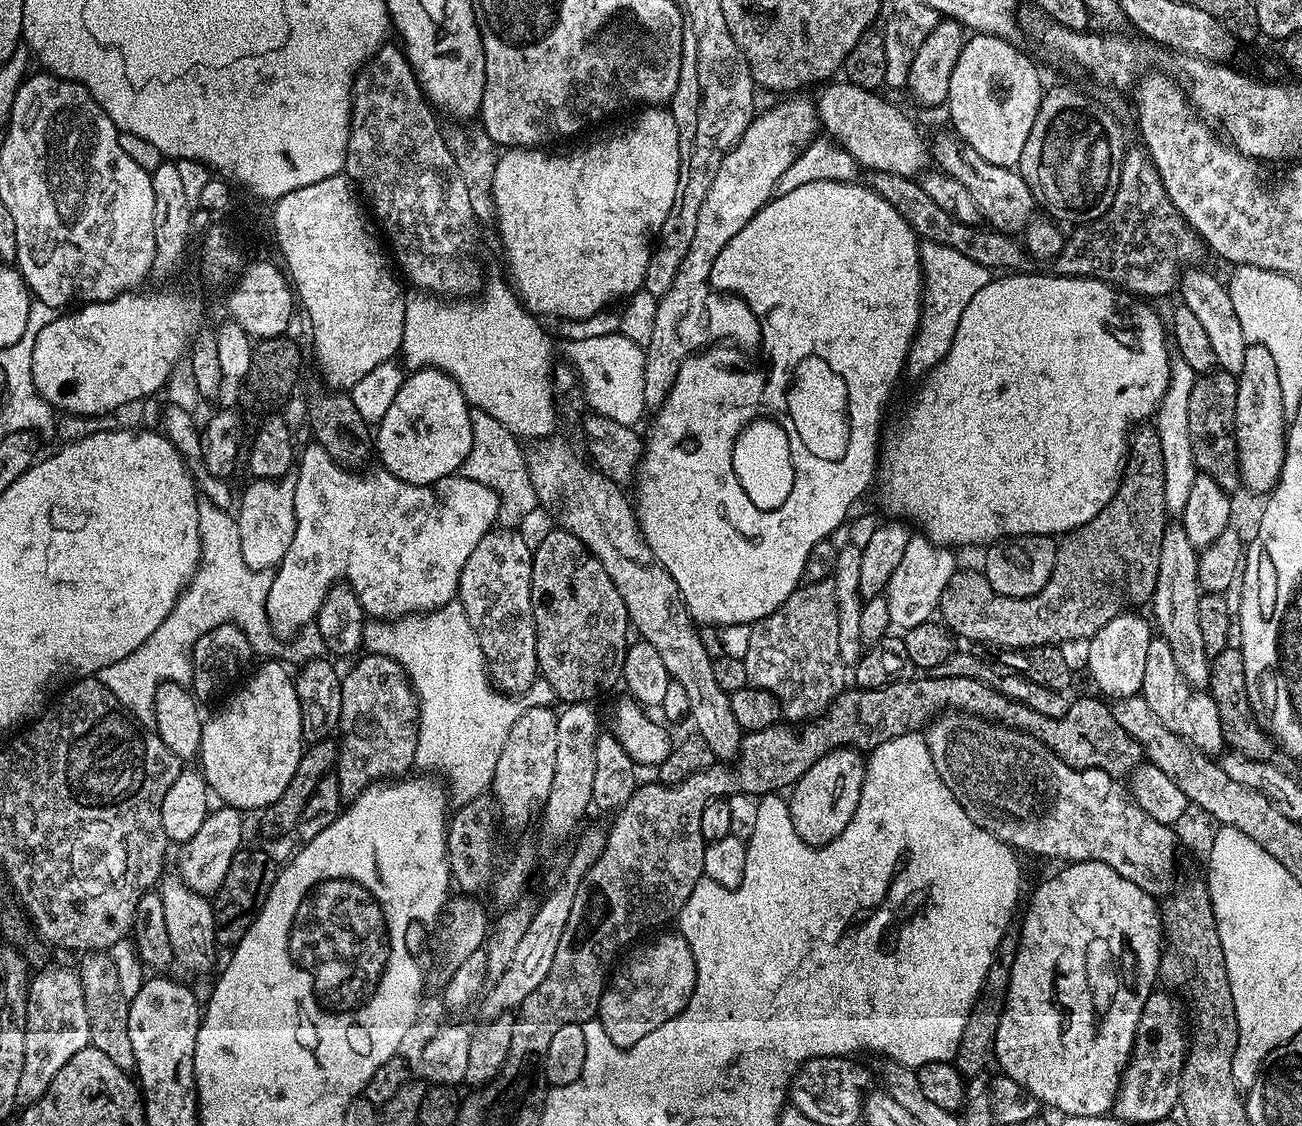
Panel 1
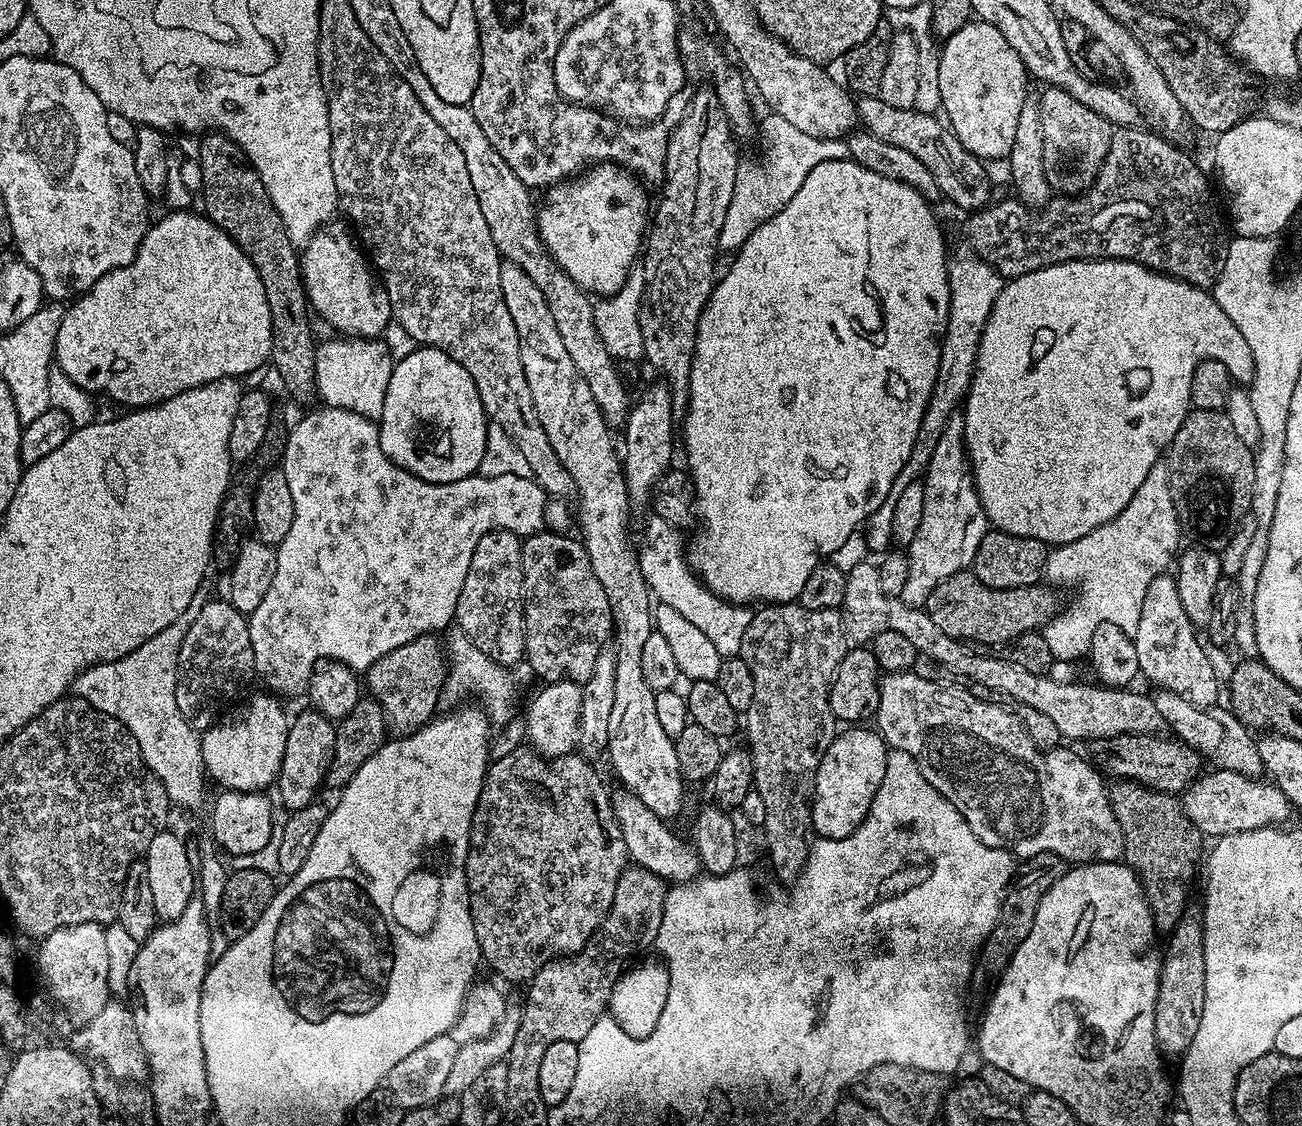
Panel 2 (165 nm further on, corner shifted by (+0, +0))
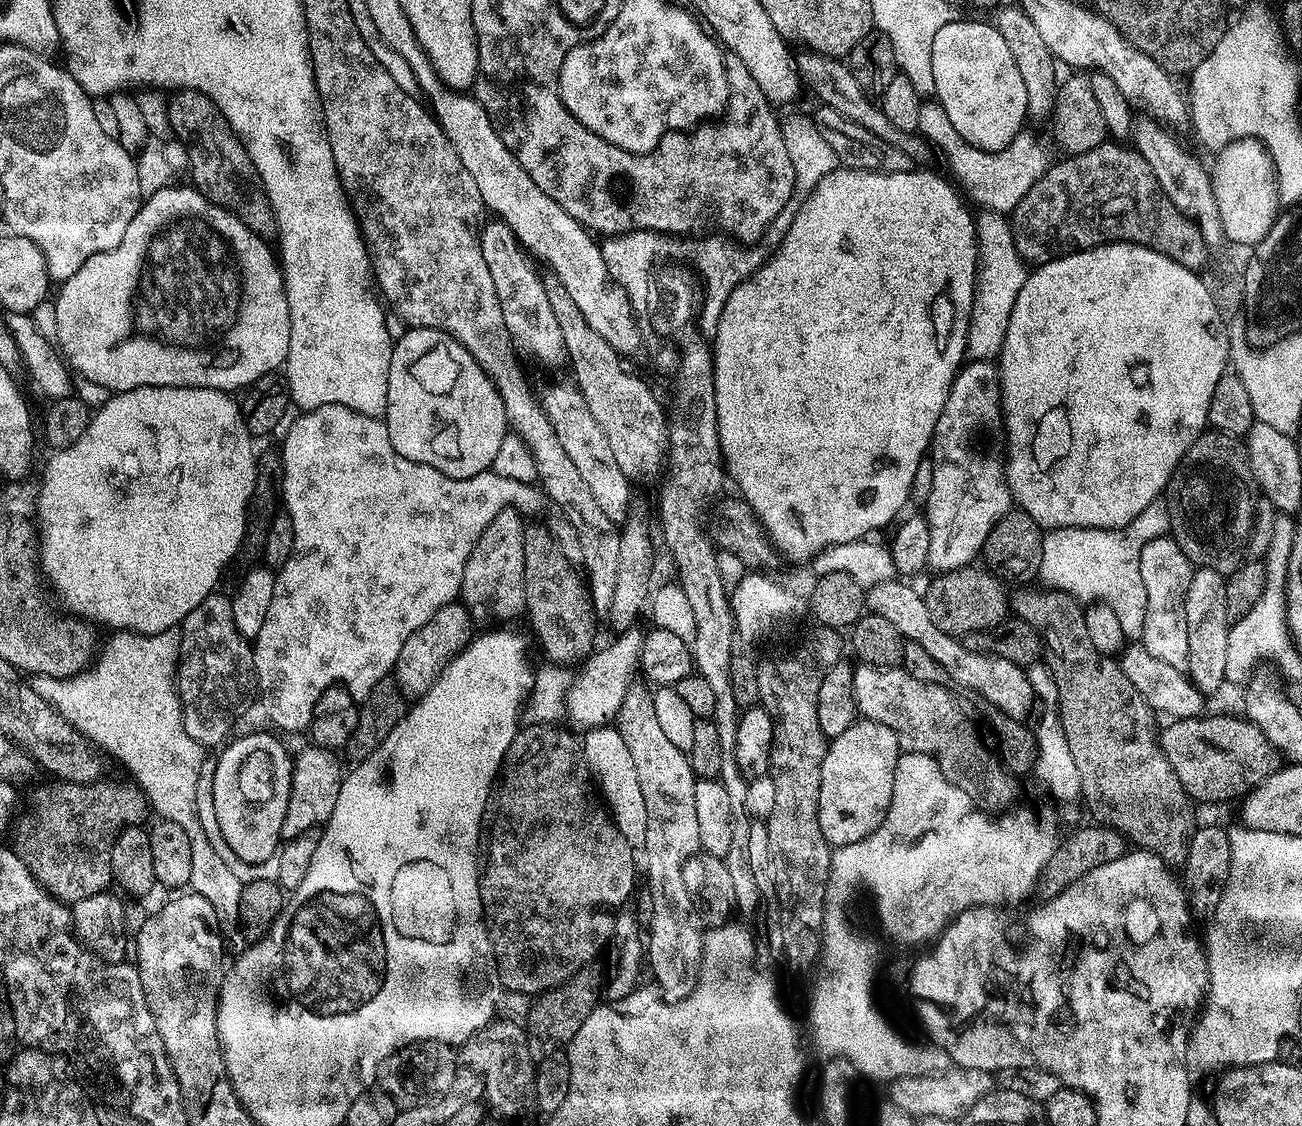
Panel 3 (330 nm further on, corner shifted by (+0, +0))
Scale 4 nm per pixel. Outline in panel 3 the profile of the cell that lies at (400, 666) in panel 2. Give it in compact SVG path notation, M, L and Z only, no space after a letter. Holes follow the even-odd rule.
M453 602L442 606L426 626L414 630L410 638L398 650L398 662L394 669L394 679L400 685L401 692L408 698L419 698L434 686L434 682L442 674L442 670L453 658L472 641L474 621L468 608L462 602Z

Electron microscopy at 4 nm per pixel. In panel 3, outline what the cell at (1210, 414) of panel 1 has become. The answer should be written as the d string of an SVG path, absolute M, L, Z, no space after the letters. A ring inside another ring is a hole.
M1215 430L1205 431L1194 446L1186 450L1182 462L1174 470L1162 497L1168 508L1168 528L1172 539L1178 542L1182 554L1196 568L1214 570L1225 578L1237 572L1242 563L1248 535L1252 532L1252 519L1256 516L1258 489L1252 477L1248 449L1235 436L1222 436Z

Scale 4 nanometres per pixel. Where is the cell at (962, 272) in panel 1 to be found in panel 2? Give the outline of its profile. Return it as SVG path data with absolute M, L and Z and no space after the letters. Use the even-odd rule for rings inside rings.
M971 254L960 256L957 260L956 257L949 259L950 310L948 311L948 325L940 345L938 378L934 382L934 390L930 394L930 402L926 406L926 414L922 418L920 433L906 466L902 466L886 502L882 502L882 506L878 510L874 510L874 514L870 514L863 525L862 531L868 543L869 553L883 554L893 547L891 531L893 529L894 504L906 486L923 477L924 469L927 468L930 458L934 454L934 446L938 446L938 438L942 438L942 430L946 426L946 422L967 396L968 388L972 385L972 371L976 365L978 342L982 338L986 318L990 318L990 310L994 310L994 302L1004 289L1005 283L1005 277L993 270L985 260L977 260Z

